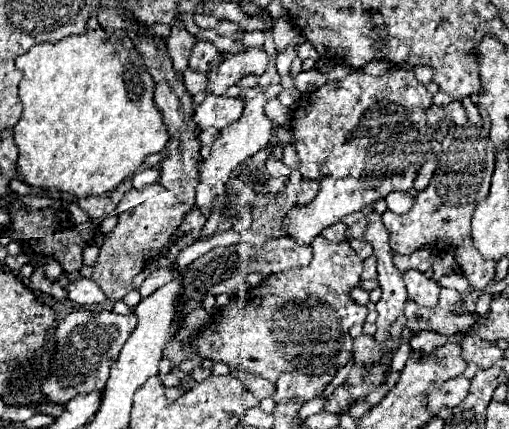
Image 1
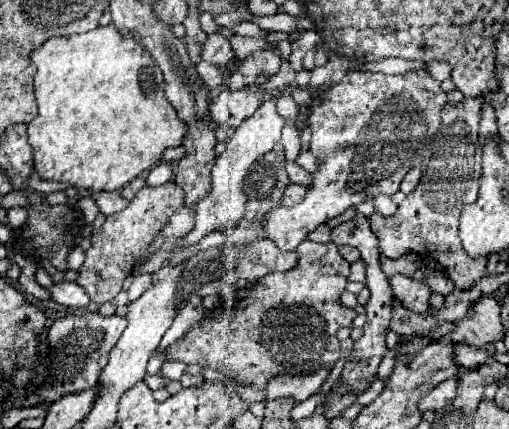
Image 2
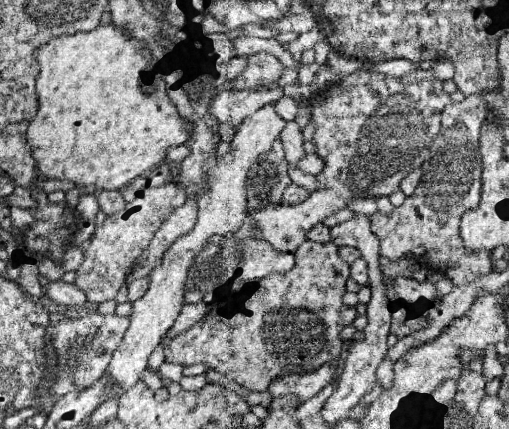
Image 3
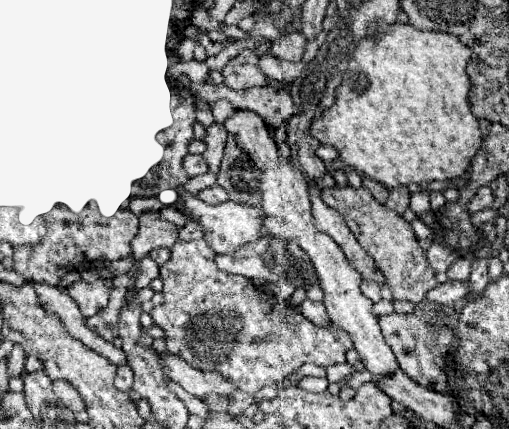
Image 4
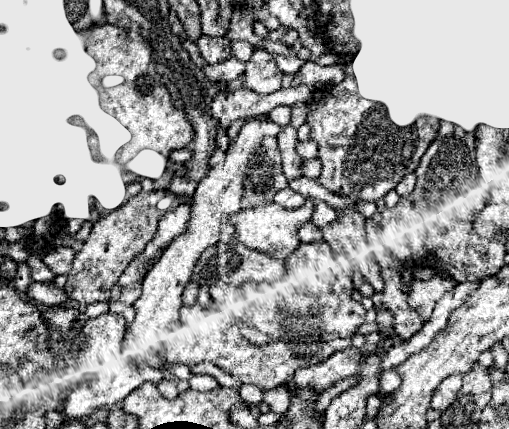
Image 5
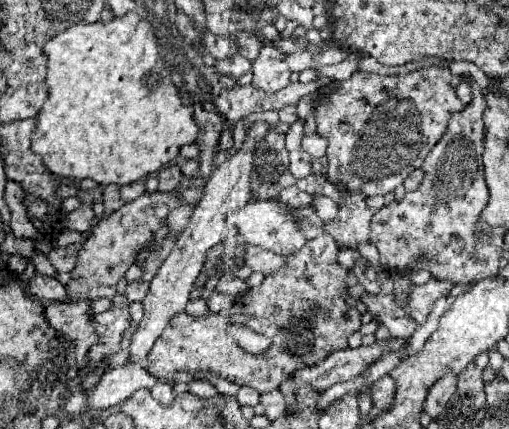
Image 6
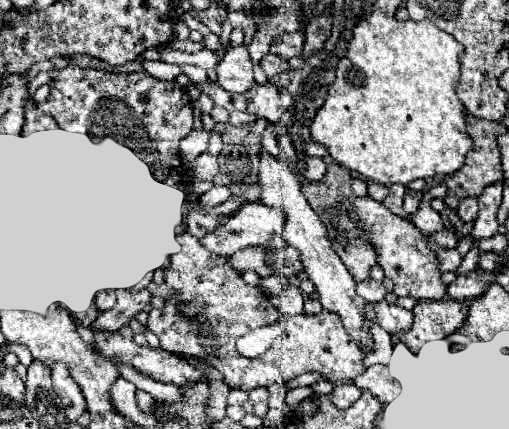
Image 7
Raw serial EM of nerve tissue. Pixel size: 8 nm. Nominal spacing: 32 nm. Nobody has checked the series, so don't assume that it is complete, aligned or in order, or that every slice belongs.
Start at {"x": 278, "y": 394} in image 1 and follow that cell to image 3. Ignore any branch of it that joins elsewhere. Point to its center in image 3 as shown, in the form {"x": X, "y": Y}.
{"x": 304, "y": 386}

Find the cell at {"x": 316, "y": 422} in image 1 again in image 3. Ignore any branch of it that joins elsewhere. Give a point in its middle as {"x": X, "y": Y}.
{"x": 313, "y": 426}

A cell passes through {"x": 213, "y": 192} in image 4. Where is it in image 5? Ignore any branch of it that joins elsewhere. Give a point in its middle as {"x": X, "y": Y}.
{"x": 290, "y": 200}

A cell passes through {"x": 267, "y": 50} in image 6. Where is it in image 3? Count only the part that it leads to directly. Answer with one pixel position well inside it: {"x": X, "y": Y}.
{"x": 263, "y": 68}

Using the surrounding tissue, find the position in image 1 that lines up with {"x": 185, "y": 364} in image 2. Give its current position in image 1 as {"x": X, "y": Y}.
{"x": 198, "y": 361}

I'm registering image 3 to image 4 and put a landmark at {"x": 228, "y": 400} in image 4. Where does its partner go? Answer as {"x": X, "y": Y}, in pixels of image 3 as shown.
{"x": 280, "y": 400}

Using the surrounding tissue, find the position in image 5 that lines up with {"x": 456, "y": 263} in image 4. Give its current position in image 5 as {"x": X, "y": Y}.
{"x": 46, "y": 266}

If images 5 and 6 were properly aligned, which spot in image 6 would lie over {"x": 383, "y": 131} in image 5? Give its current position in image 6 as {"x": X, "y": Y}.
{"x": 389, "y": 128}

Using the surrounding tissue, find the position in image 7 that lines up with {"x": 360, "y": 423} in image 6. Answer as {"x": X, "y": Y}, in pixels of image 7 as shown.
{"x": 148, "y": 423}

